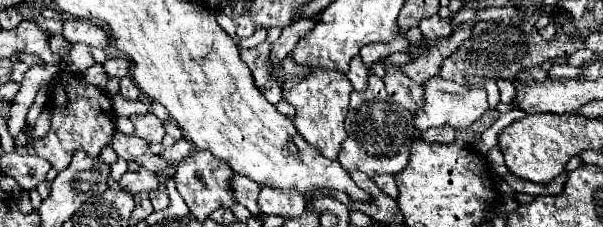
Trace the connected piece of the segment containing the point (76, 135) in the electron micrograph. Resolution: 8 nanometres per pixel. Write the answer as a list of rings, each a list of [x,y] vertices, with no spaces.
[[[70,68],[62,70],[50,84],[46,108],[52,114],[52,128],[44,138],[32,140],[32,146],[36,150],[36,156],[48,160],[58,172],[66,168],[78,148],[82,148],[88,156],[98,156],[100,150],[112,142],[112,136],[116,132],[116,114],[112,110],[112,100],[102,88],[86,82],[84,72],[74,72]]]

